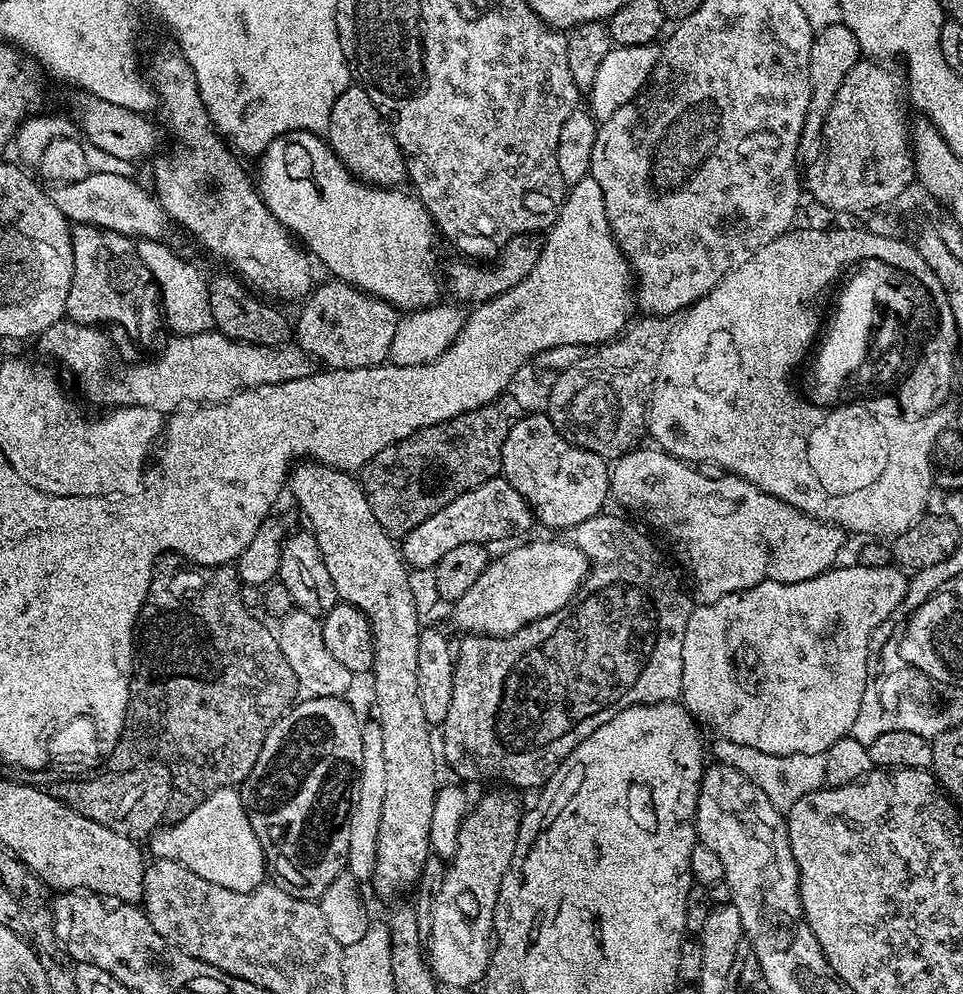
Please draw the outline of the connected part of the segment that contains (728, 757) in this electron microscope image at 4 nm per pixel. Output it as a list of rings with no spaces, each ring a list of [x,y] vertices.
[[[724,737],[714,740],[713,756],[719,763],[733,766],[754,782],[759,789],[774,803],[776,808],[787,810],[792,808],[794,802],[810,794],[814,790],[823,787],[825,778],[825,758],[823,753],[814,754],[790,754],[774,755],[765,754],[754,747],[742,746],[741,743],[730,742]]]

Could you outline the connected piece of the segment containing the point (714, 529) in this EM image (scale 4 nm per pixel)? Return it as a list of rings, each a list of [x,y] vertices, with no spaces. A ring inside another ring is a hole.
[[[637,446],[621,456],[610,468],[610,492],[624,508],[645,516],[662,535],[668,536],[674,551],[680,555],[686,571],[692,575],[696,587],[694,596],[701,604],[718,602],[726,594],[750,590],[767,580],[774,582],[806,582],[827,572],[837,563],[844,548],[843,528],[826,524],[794,506],[766,494],[758,486],[740,476],[716,474],[707,476],[699,467],[679,460],[659,447]]]

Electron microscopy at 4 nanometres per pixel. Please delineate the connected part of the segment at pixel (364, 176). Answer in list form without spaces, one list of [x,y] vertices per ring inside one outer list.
[[[349,86],[338,94],[338,102],[334,102],[334,110],[330,110],[326,139],[357,180],[378,188],[395,188],[405,183],[408,166],[404,163],[402,150],[363,86]]]

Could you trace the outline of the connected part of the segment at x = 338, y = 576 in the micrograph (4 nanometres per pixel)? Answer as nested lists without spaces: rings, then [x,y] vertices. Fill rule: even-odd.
[[[304,462],[291,473],[290,492],[291,488],[297,506],[312,523],[310,531],[316,537],[322,562],[326,562],[326,570],[334,582],[337,597],[343,603],[353,604],[355,608],[363,610],[372,627],[374,662],[370,679],[376,691],[376,712],[380,715],[378,723],[382,734],[382,751],[386,757],[386,794],[382,798],[382,822],[378,822],[378,854],[370,884],[376,887],[380,896],[400,896],[419,882],[424,872],[424,863],[430,857],[430,822],[434,818],[434,802],[438,791],[438,752],[432,749],[433,729],[426,722],[426,713],[422,711],[422,698],[418,698],[418,638],[422,623],[420,612],[416,609],[416,592],[408,577],[410,568],[397,541],[386,530],[382,530],[378,518],[374,518],[374,510],[370,510],[364,486],[351,471]]]

